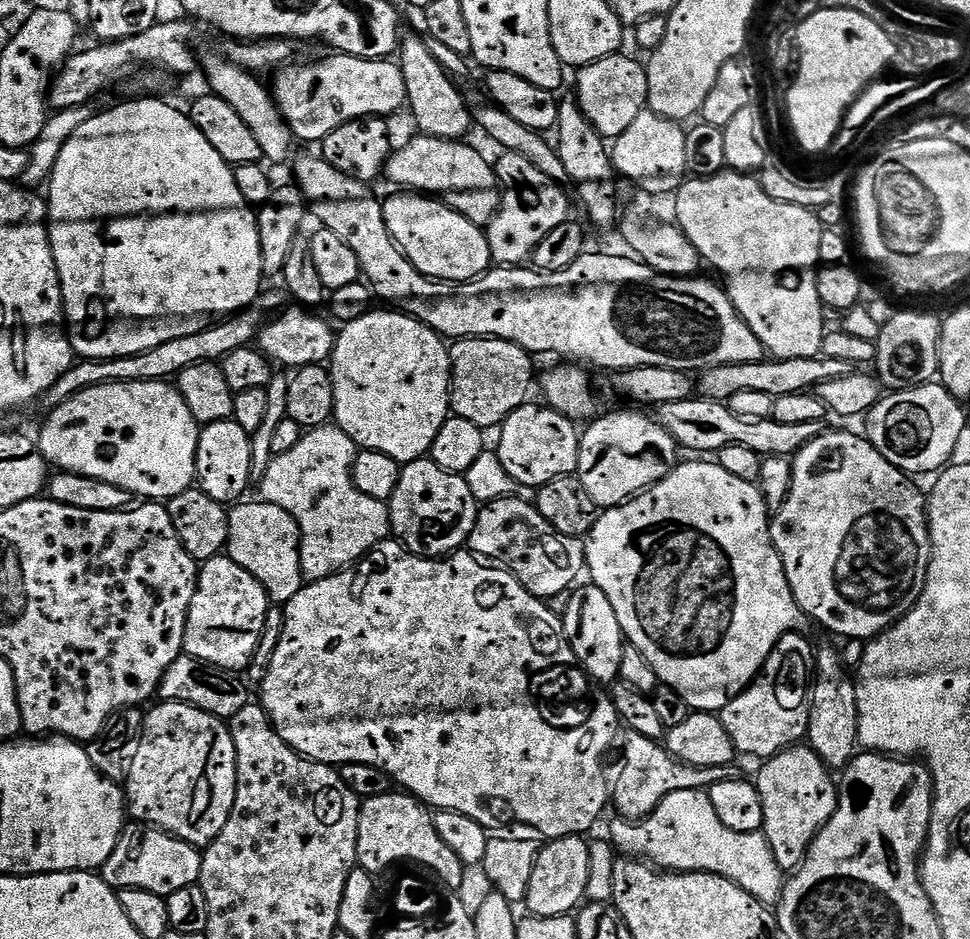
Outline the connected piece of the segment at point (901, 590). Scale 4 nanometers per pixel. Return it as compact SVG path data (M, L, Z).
M828 430L821 431L819 436L815 436L814 439L808 443L807 446L802 449L801 452L797 452L794 459L792 460L792 489L790 494L786 498L784 505L774 513L770 520L770 527L772 529L772 545L778 550L780 555L780 566L784 572L786 578L788 579L788 588L794 594L796 599L796 606L800 607L805 614L815 622L817 625L820 624L824 628L829 628L836 636L845 636L845 641L859 641L859 642L871 642L876 639L876 637L881 636L883 632L888 631L893 625L899 623L901 619L911 609L914 607L918 601L920 601L920 596L924 592L924 587L926 586L926 578L928 577L928 567L930 566L930 558L932 557L932 532L928 528L928 502L925 493L920 493L920 488L915 484L913 477L909 473L904 472L900 468L895 468L890 462L886 462L886 458L882 458L882 454L878 454L878 450L875 446L870 443L867 438L863 435L855 436L852 432L828 432Z

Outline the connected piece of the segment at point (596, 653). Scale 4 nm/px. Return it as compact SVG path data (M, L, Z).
M577 587L567 597L567 600L569 599L568 609L562 612L564 637L568 639L568 645L574 650L576 664L593 681L608 680L607 682L612 682L619 677L622 666L622 654L626 647L624 631L622 626L618 626L618 614L614 614L614 606L610 606L610 598L606 598L606 594L602 594L600 588L587 587Z

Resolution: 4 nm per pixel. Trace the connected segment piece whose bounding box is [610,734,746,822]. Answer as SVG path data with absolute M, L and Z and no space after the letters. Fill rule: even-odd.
M632 734L624 744L624 769L620 777L614 780L610 792L610 800L621 812L623 819L628 822L639 822L649 816L666 798L666 794L674 794L678 790L707 790L718 782L738 781L745 779L746 773L731 764L726 767L694 768L689 764L681 764L675 760L663 743L642 738Z

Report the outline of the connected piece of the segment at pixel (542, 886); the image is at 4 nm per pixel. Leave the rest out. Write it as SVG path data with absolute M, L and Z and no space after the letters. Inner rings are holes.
M583 835L548 840L534 862L526 908L533 916L554 918L575 913L585 903L590 878L589 841Z

